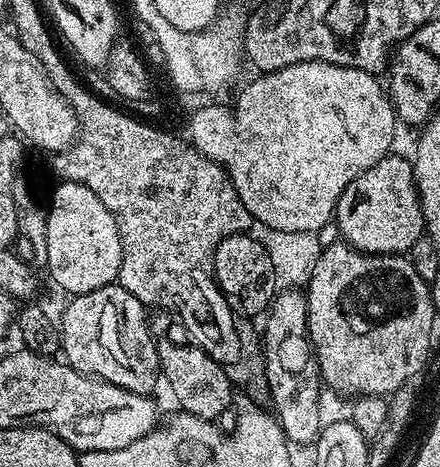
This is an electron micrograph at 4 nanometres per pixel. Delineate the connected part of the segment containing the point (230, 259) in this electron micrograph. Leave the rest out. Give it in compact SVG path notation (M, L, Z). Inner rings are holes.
M238 232L235 236L224 238L216 246L214 251L214 281L218 284L218 289L222 292L222 297L230 303L231 308L235 313L246 315L246 318L254 318L250 316L261 317L263 313L269 309L276 295L276 283L274 277L274 270L272 266L272 259L265 249L265 246L260 241L256 241L253 235L246 232Z

